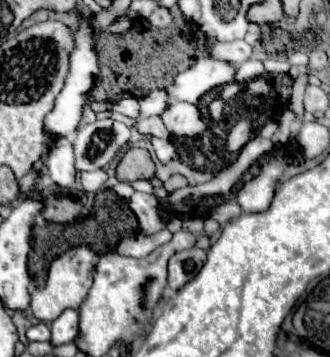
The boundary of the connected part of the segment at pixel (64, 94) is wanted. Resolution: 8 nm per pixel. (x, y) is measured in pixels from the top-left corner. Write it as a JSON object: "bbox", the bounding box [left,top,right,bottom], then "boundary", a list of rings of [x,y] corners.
{"bbox":[45,24,97,136],"boundary":[[[85,24],[81,30],[75,32],[75,50],[71,52],[71,58],[69,58],[69,74],[65,78],[65,86],[61,90],[61,94],[57,96],[55,100],[55,106],[53,110],[47,114],[45,118],[45,130],[47,132],[53,132],[53,134],[59,134],[59,136],[65,136],[65,134],[73,134],[79,120],[81,120],[81,114],[83,114],[83,104],[85,104],[85,96],[87,92],[91,90],[93,82],[95,82],[95,72],[97,72],[97,54],[95,54],[95,34],[91,30],[89,24]]]}

